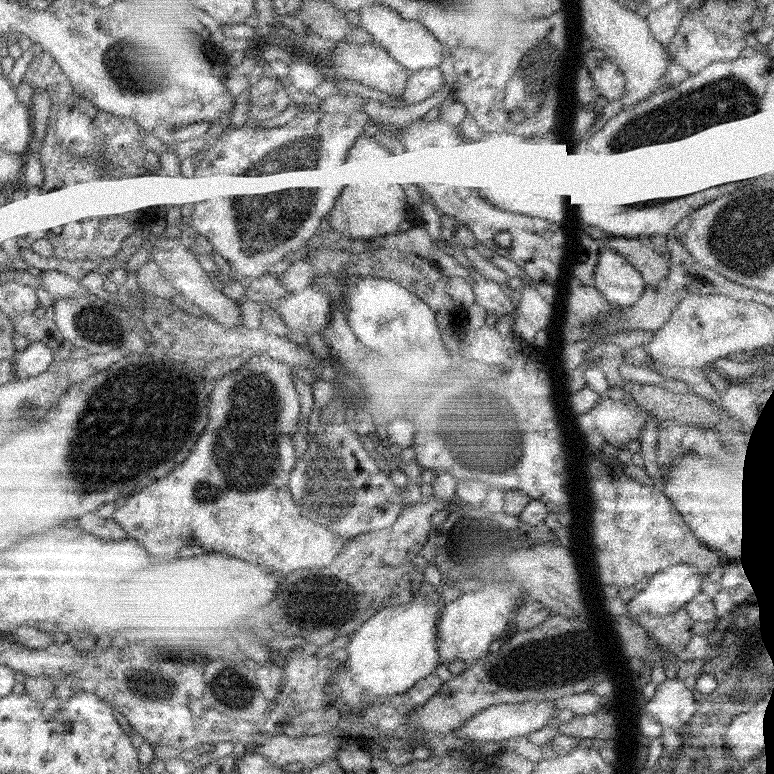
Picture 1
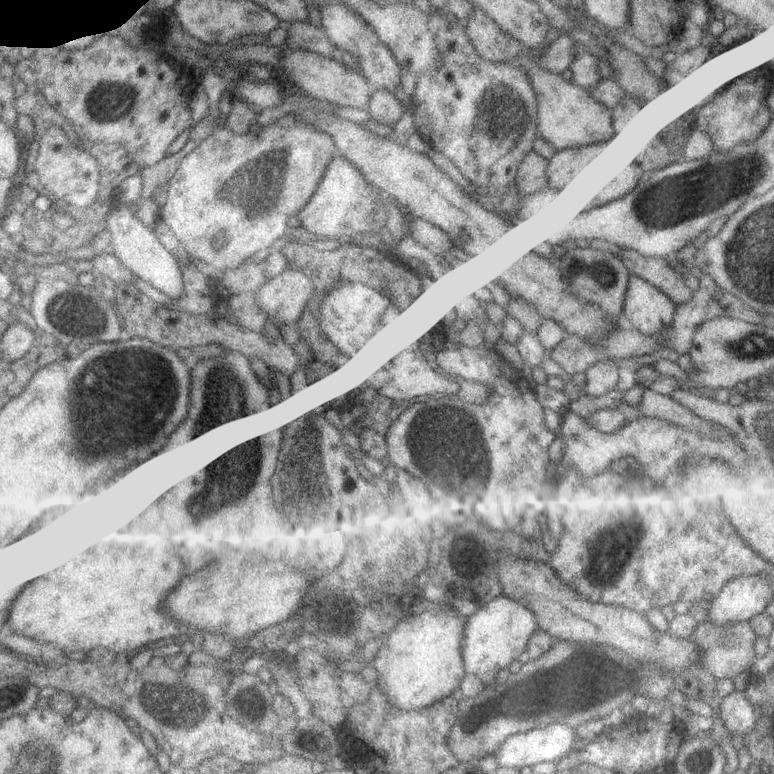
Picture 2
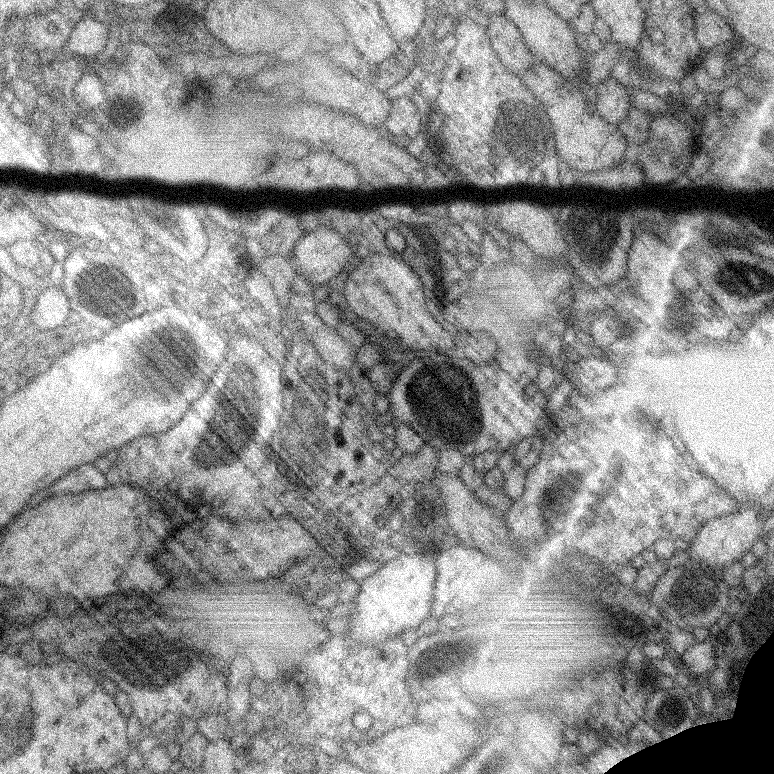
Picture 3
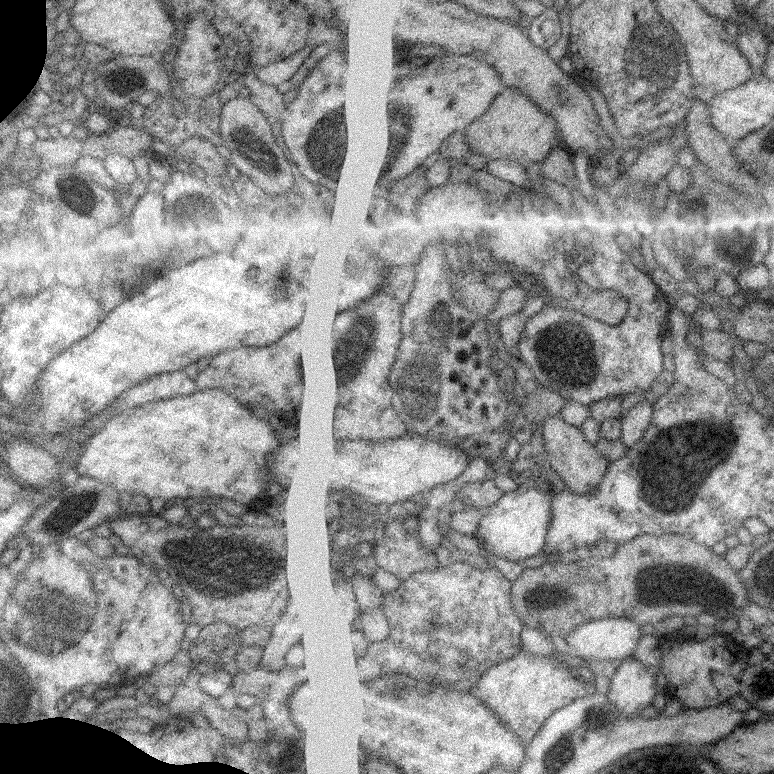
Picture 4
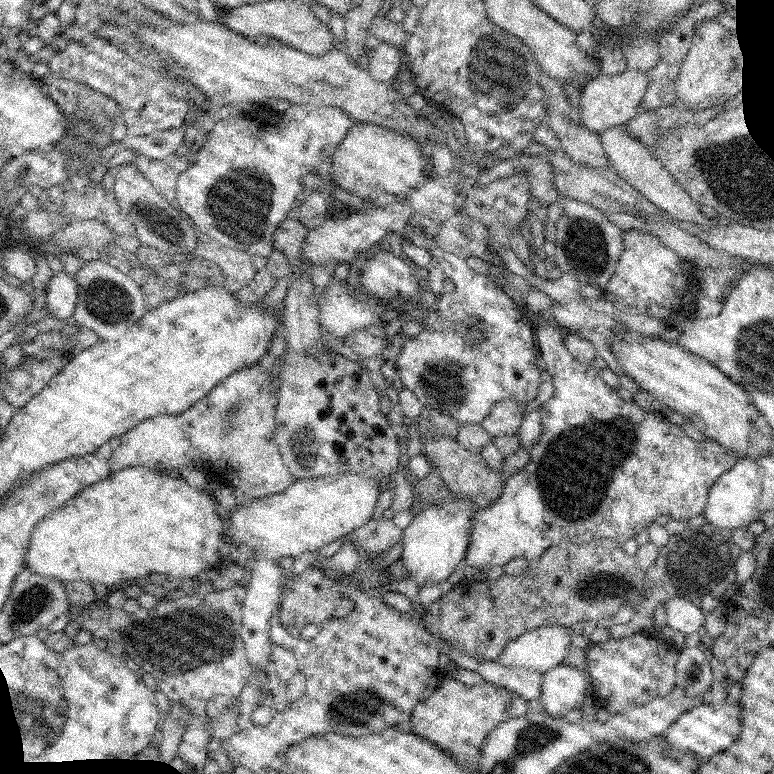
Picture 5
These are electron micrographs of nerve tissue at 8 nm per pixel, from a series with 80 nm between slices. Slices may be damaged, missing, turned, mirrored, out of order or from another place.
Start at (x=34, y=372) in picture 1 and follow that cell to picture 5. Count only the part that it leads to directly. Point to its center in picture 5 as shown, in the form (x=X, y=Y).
(x=63, y=292)

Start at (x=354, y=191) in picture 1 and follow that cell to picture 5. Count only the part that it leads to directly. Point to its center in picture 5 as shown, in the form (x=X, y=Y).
(x=372, y=161)

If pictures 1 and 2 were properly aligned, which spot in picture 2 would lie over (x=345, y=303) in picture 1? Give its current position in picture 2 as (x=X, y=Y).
(x=305, y=298)

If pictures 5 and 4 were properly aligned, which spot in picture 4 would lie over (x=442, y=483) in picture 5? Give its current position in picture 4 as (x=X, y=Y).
(x=547, y=454)

